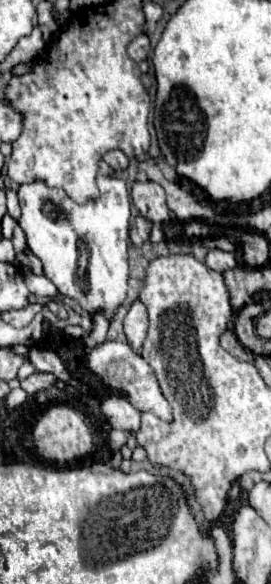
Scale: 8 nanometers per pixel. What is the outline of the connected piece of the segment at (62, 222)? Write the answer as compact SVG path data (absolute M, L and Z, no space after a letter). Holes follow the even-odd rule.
M100 175L96 179L100 197L84 205L72 201L64 189L48 189L44 181L20 185L18 199L22 215L18 225L24 229L28 247L42 261L44 275L64 297L78 301L88 313L104 311L110 319L126 299L128 287L128 227L130 195L124 181ZM80 261L86 261L80 269Z

